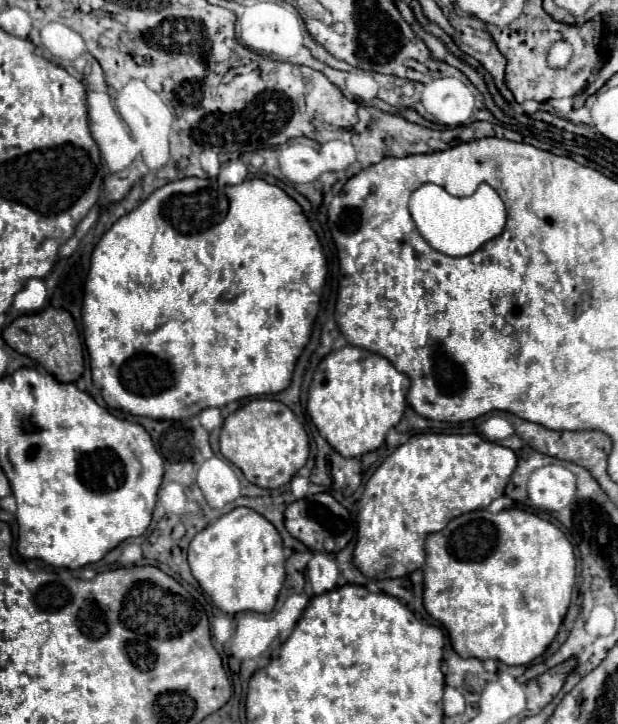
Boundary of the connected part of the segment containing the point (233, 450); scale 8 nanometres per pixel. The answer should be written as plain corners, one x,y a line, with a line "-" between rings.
251,399
231,413
221,427
219,443
223,457
237,465
253,485
265,489
287,485
309,457
309,437
303,425
287,405
275,399

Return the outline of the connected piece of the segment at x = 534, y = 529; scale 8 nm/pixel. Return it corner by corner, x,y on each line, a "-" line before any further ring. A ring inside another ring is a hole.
485,509
471,511
449,521
445,529
431,533
425,541
425,553
425,609
447,629
451,645
461,657
529,665
545,653
559,633
575,585
573,545
555,523
521,509
505,509
499,513

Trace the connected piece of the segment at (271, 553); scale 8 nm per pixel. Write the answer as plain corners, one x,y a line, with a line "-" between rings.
237,507
231,513
225,513
223,517
219,517
215,523
205,527
203,531
199,531
189,545
189,565
191,565
193,577
199,581
203,591
211,595
213,603
229,615
241,613
241,611
271,613
285,581
283,541
277,529
263,515
259,515
257,511
249,507

